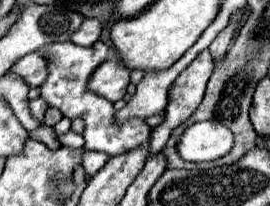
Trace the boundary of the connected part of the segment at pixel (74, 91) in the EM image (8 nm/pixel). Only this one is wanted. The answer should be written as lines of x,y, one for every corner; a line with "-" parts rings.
56,41
54,45
48,45
48,49
44,49
44,55
48,61
46,63
48,77
40,85
40,97
46,99
48,105
60,109
70,119
74,119
74,117
84,119
84,123
86,123
86,127
84,127
86,145
84,147
86,149
104,151
110,157
114,157
114,155
132,151
150,139
150,127
142,119
130,119
122,125
114,125
112,103
86,89
86,83
88,83
90,75
94,73
94,69
106,59
106,55
110,55
108,45
104,45
102,41
96,41
90,47
80,47
80,45
74,45
72,41

